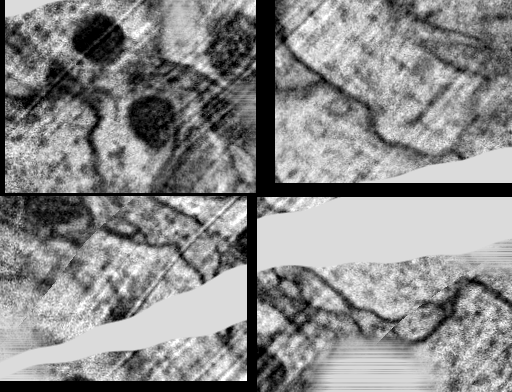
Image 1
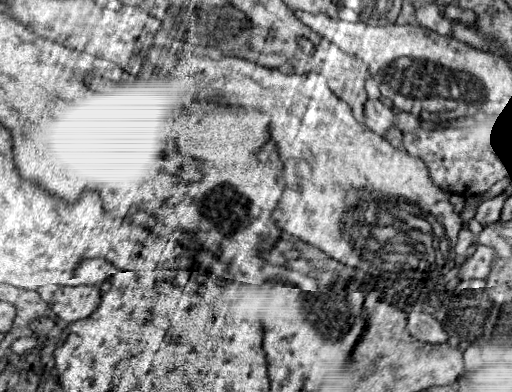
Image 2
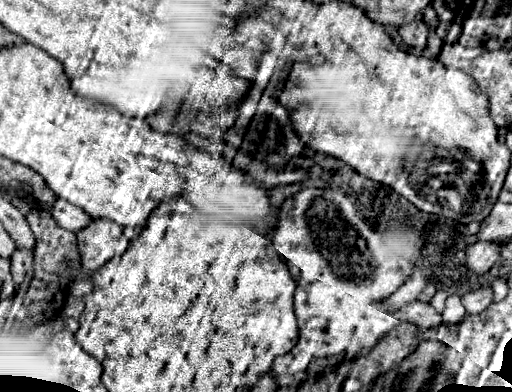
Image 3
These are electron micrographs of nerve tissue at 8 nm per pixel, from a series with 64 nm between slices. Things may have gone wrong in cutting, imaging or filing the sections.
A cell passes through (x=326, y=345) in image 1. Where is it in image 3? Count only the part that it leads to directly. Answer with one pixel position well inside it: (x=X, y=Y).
(x=22, y=261)

